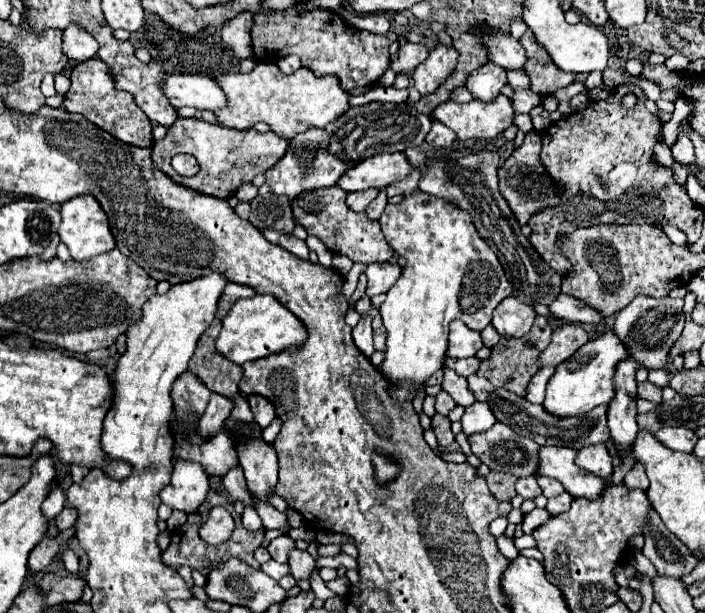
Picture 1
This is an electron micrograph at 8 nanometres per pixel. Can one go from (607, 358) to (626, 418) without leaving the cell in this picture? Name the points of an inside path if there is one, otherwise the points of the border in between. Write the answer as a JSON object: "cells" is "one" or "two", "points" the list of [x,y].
{"cells":"two","points":[[607,405],[612,401],[614,395],[613,377],[614,372],[616,371],[616,366],[620,362],[622,362],[622,360],[627,360],[629,357]]}

